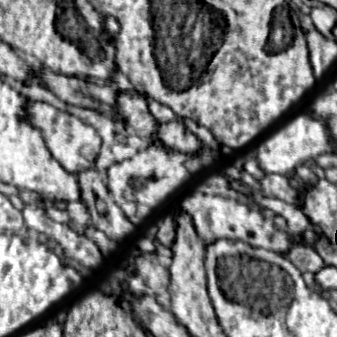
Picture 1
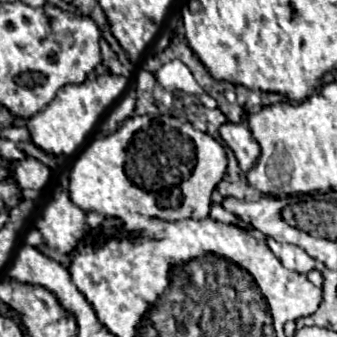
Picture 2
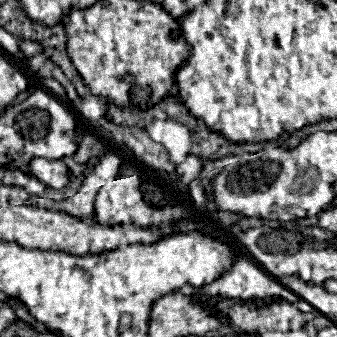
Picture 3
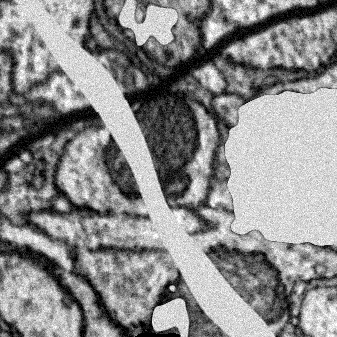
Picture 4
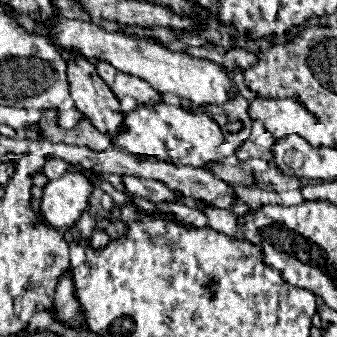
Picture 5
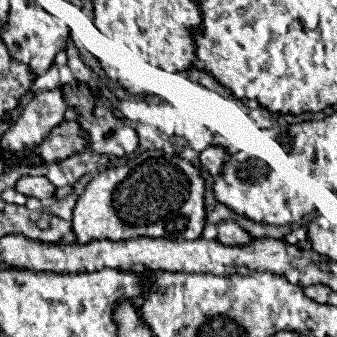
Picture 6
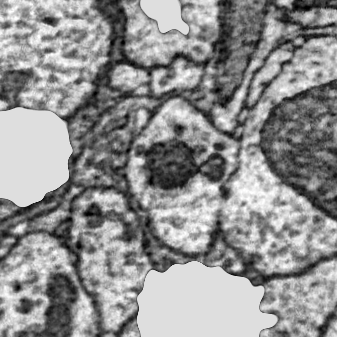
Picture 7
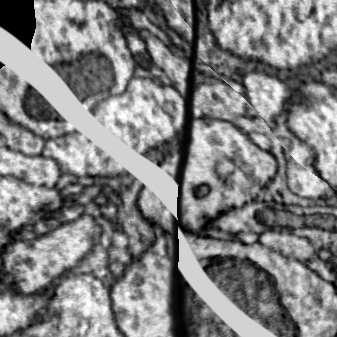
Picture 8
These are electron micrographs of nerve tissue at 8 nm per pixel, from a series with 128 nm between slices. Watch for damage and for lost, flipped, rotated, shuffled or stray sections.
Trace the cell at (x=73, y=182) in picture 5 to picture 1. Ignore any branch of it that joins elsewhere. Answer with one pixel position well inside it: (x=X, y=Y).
(x=288, y=141)

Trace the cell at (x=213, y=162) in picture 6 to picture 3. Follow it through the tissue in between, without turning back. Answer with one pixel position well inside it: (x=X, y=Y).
(x=187, y=171)

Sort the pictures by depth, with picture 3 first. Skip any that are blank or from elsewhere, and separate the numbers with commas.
3, 6, 4, 2, 7, 8, 1, 5

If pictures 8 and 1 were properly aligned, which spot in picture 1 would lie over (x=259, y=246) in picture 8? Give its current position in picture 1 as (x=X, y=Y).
(x=146, y=98)

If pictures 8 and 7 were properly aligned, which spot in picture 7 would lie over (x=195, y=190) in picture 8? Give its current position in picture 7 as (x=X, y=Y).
(x=192, y=173)

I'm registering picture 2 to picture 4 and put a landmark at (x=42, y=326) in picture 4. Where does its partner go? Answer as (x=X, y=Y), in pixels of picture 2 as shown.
(x=54, y=335)

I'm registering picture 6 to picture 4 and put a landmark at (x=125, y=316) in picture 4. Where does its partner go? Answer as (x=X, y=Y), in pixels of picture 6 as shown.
(x=143, y=331)

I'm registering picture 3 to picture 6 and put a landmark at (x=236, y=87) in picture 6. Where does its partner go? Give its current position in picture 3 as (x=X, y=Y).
(x=210, y=107)

